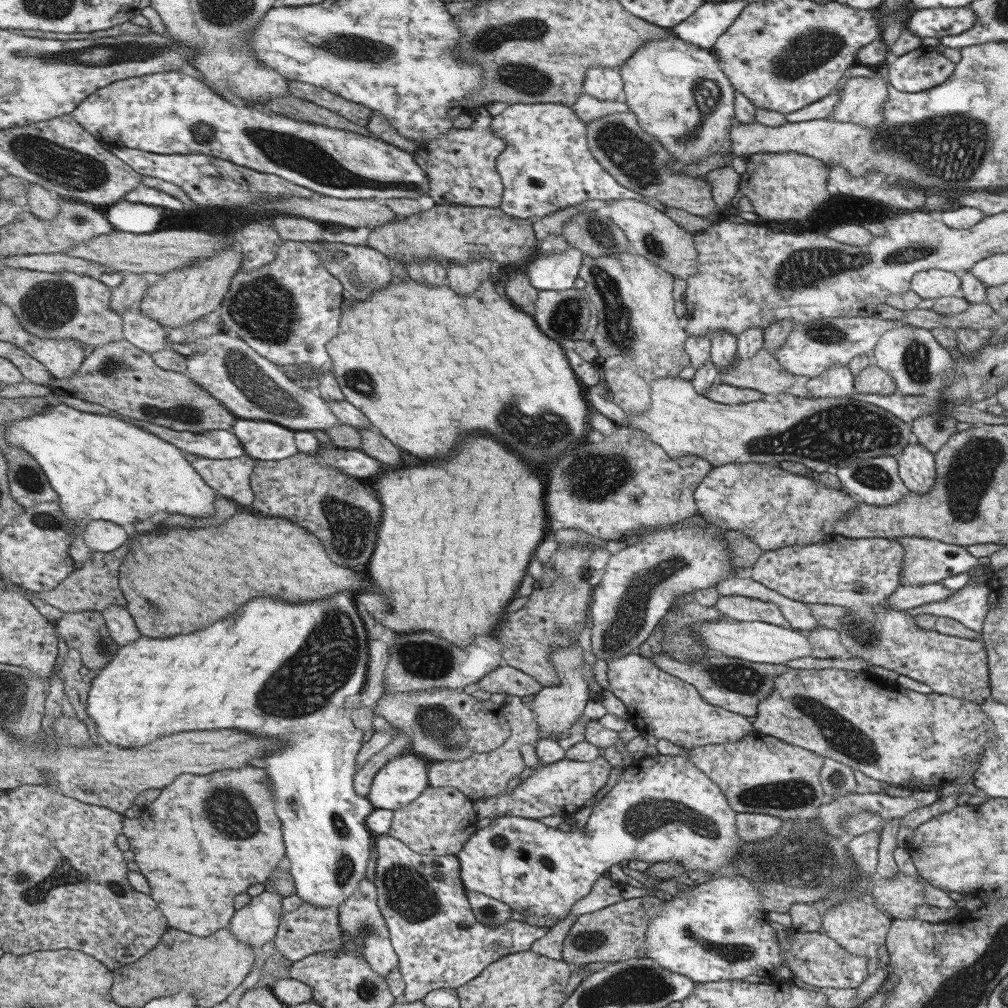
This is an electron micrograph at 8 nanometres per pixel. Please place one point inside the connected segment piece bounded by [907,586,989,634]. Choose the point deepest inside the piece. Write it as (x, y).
(968, 606)

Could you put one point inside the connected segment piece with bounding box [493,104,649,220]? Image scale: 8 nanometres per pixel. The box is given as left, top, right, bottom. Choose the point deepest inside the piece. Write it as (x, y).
(547, 166)

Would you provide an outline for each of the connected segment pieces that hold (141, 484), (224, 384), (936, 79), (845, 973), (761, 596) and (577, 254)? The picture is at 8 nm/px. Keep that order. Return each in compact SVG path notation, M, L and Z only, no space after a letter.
M67 404L53 406L29 418L7 422L5 442L27 450L41 464L61 496L61 508L79 524L77 540L71 546L71 558L79 564L87 564L95 556L81 536L81 528L95 518L135 524L163 510L187 516L209 516L211 510L217 510L213 504L217 490L205 482L183 448L119 414L81 412Z
M227 332L201 338L195 346L195 354L185 356L187 372L197 386L213 394L223 406L227 406L239 420L269 420L291 430L329 430L341 424L337 414L333 414L331 404L323 400L317 392L305 390L287 374L287 370L269 358L261 356L243 338L229 336Z
M919 46L913 52L897 56L887 66L887 80L897 92L925 92L943 84L953 74L953 64L935 48Z
M793 932L793 940L789 940L789 948L785 952L785 966L791 970L795 980L801 980L803 986L819 988L819 990L855 990L867 978L867 962L865 954L847 952L837 940L829 938L829 934L797 934Z
M731 576L727 582L721 582L719 586L715 586L715 590L721 596L743 596L743 598L761 600L761 602L769 602L769 604L777 606L781 618L797 632L801 632L801 630L805 632L805 630L811 630L817 626L803 602L795 602L777 592L771 592L765 586L753 582L751 578Z
M567 244L563 252L545 256L541 250L527 260L525 274L533 288L537 290L569 290L575 286L579 276L583 254L575 246Z

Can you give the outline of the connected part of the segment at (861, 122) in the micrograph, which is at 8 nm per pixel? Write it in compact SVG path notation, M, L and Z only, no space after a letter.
M849 78L843 84L839 94L839 102L833 106L831 116L823 120L855 124L861 130L873 130L881 126L883 118L883 104L887 92L885 84L873 78Z

